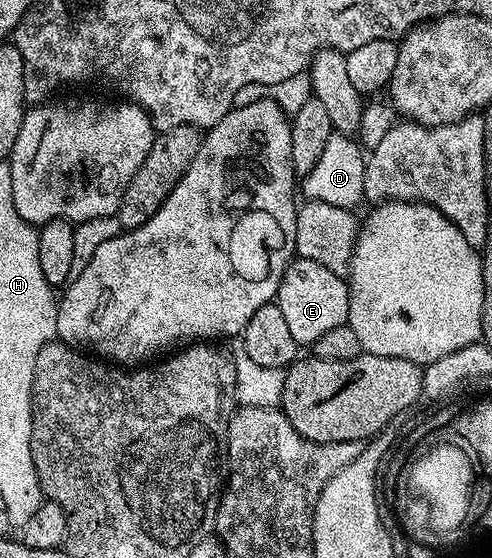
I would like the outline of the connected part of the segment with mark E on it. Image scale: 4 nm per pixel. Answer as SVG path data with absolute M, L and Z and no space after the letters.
M293 258L284 271L274 302L282 309L282 317L298 345L311 345L330 329L338 329L348 322L350 297L345 276L335 275L326 265L318 265L318 261Z

